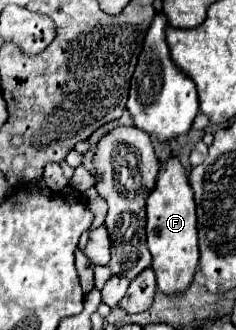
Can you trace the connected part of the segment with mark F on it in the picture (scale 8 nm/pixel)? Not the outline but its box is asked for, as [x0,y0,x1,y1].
[146,156,198,294]

